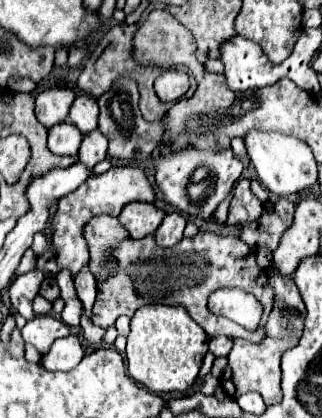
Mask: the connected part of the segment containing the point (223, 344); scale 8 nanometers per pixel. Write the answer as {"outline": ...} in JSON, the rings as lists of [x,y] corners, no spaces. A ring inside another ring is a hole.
{"outline":[[[210,337],[210,353],[216,357],[226,357],[232,349],[232,341],[226,337]]]}

